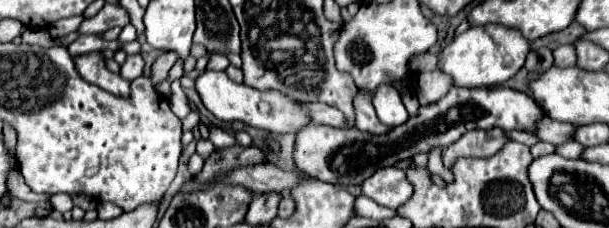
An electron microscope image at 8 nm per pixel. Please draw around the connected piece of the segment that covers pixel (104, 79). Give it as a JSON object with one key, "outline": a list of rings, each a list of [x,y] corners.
{"outline":[[[91,52],[91,54],[83,54],[83,56],[75,58],[75,66],[83,80],[97,84],[99,88],[103,88],[115,96],[121,96],[121,98],[127,98],[131,94],[129,82],[125,82],[119,74],[113,74],[105,68],[101,52]]]}

